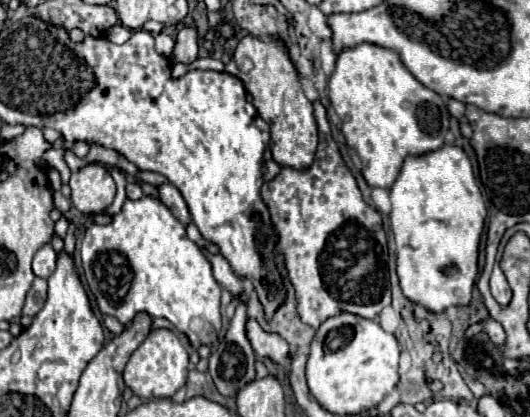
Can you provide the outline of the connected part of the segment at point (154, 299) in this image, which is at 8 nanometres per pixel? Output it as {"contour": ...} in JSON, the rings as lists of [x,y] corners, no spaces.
{"contour":[[[158,198],[126,200],[120,214],[108,226],[86,228],[80,248],[84,278],[96,298],[98,310],[130,326],[134,316],[146,312],[152,318],[166,318],[188,336],[196,350],[220,334],[220,286],[212,276],[210,262],[202,250],[188,240],[184,224],[162,206]]]}

